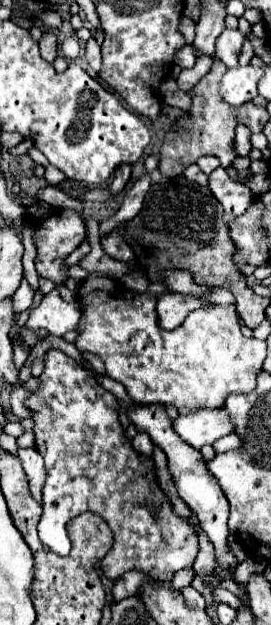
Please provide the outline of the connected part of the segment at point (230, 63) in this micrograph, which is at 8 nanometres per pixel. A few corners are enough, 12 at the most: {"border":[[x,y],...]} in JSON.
{"border":[[225,29],[215,57],[235,67],[243,41],[239,29]]}

